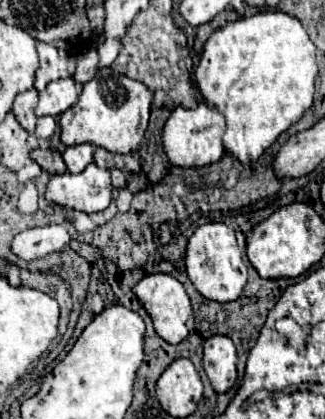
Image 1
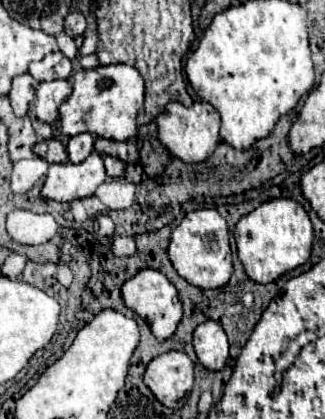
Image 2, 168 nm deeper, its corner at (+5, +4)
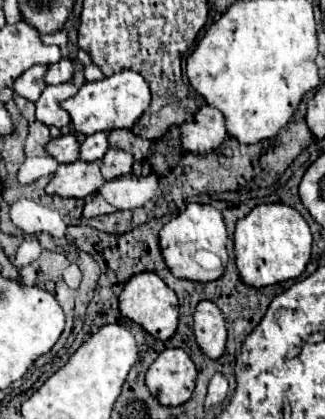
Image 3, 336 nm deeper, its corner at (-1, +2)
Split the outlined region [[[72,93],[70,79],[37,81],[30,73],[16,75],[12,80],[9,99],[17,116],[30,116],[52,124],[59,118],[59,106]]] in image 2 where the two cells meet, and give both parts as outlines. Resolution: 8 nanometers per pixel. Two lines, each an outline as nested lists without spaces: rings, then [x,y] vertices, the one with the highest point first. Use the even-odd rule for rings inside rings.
[[[29,72],[16,75],[13,78],[8,96],[15,115],[25,116],[28,114],[29,102],[34,99],[39,82]]]
[[[70,79],[39,82],[34,99],[29,102],[28,114],[39,121],[52,124],[60,116],[59,106],[71,93]]]

